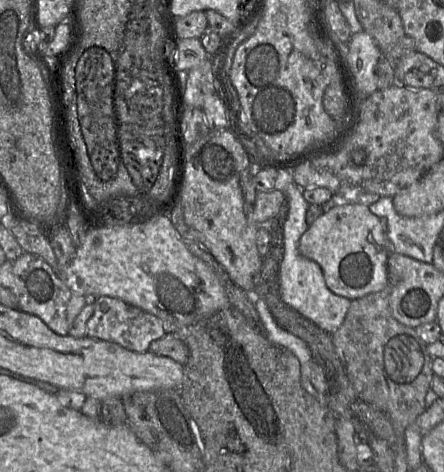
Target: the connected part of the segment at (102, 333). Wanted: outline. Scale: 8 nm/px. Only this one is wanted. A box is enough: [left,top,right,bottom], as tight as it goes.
[86,296,165,352]

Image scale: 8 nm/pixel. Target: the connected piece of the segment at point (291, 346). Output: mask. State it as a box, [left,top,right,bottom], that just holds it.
[254,298,315,394]

